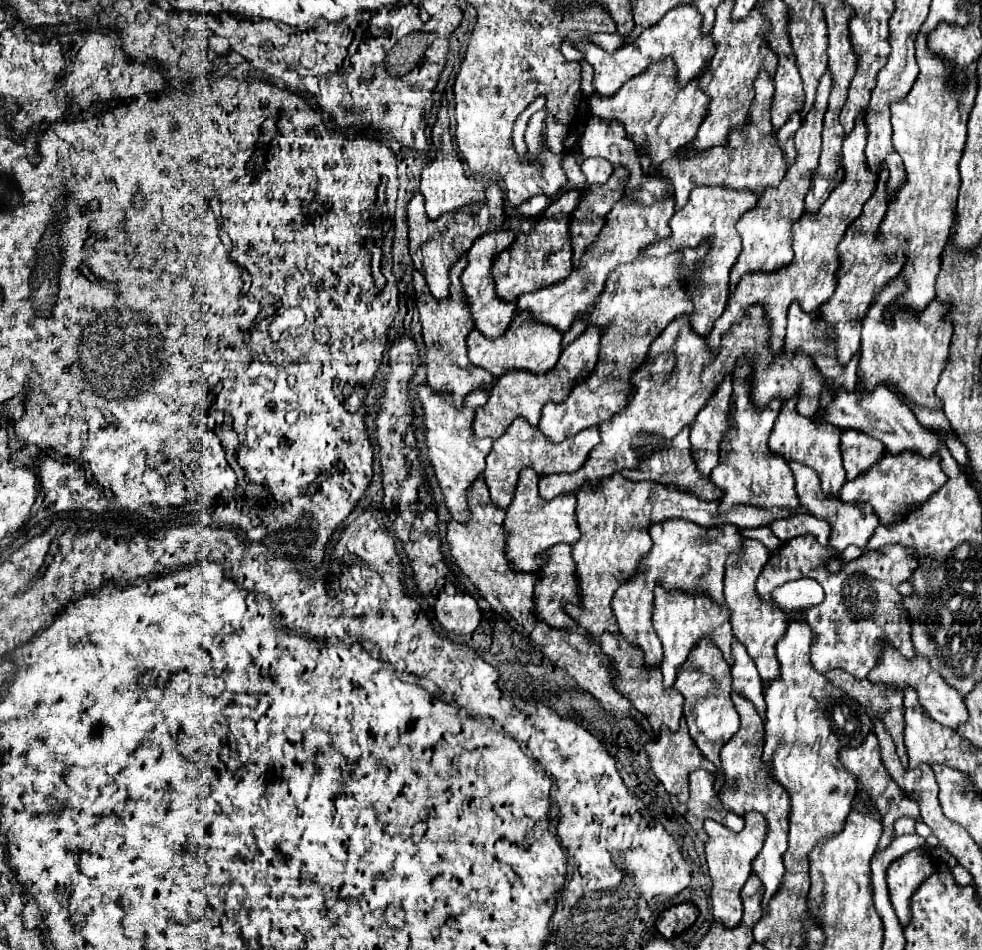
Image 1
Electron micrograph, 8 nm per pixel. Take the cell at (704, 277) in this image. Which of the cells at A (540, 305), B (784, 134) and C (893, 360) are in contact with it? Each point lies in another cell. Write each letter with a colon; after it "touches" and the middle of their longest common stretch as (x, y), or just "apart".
A: touches (669, 224)
B: apart
C: apart

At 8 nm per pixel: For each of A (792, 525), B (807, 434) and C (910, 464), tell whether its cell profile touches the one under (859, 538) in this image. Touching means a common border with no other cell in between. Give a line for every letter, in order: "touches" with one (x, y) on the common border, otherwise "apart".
A: touches (825, 521)
B: touches (817, 477)
C: touches (864, 504)

